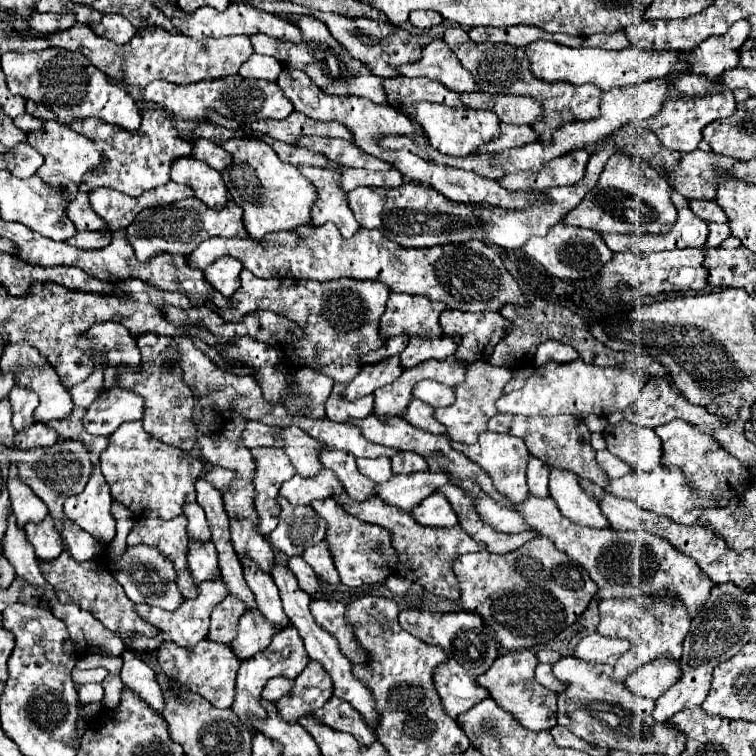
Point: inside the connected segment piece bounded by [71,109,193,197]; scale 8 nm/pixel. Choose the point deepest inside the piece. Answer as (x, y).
(133, 163)

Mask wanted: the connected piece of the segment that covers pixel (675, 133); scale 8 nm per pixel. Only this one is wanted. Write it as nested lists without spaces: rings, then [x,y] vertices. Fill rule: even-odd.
[[[715,89],[711,91],[711,97],[703,97],[703,99],[669,99],[663,107],[663,111],[659,111],[655,117],[649,117],[647,121],[641,121],[641,123],[635,123],[635,129],[649,129],[657,135],[657,139],[661,141],[661,145],[665,149],[673,149],[673,151],[683,151],[683,153],[689,153],[689,151],[695,151],[699,147],[699,141],[701,141],[701,131],[705,125],[709,125],[711,121],[715,119],[723,119],[723,117],[731,117],[731,113],[735,113],[735,99],[733,99],[733,93],[729,89]]]

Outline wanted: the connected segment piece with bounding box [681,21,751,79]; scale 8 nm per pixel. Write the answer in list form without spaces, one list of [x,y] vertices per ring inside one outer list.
[[[737,21],[725,35],[707,37],[701,45],[683,53],[681,57],[691,61],[693,73],[703,73],[711,79],[721,77],[725,69],[739,65],[739,53],[749,33],[751,33],[749,21]]]

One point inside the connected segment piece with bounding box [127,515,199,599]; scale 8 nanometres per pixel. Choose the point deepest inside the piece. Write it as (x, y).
(170, 537)

